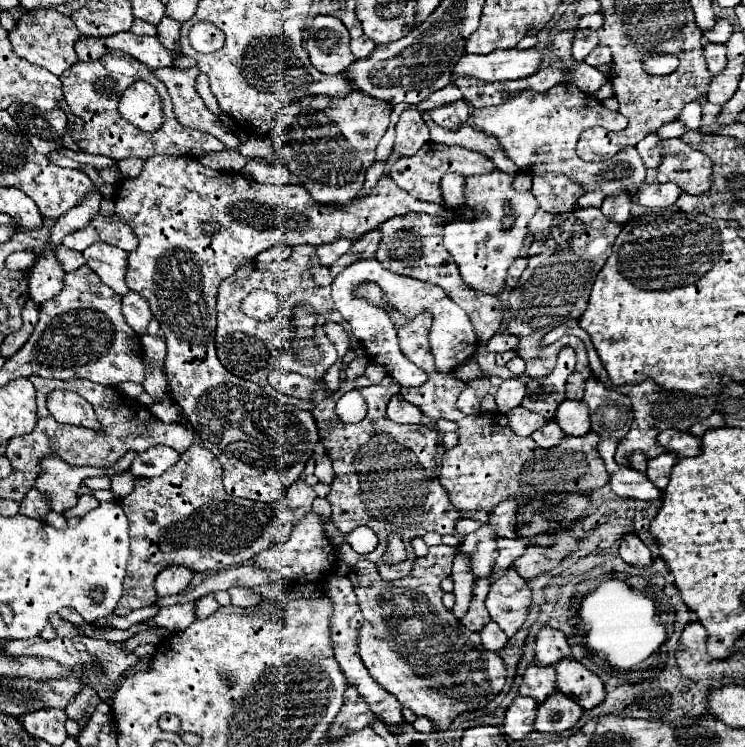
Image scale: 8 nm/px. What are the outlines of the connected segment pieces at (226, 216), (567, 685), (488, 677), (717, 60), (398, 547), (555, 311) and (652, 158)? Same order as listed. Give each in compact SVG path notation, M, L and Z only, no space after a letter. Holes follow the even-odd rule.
M154 155L154 157L148 157L148 159L144 161L142 173L140 173L136 179L126 179L126 181L120 185L120 193L118 193L118 199L116 199L116 215L118 215L122 221L126 221L126 223L134 229L134 233L138 235L138 241L140 241L138 249L128 255L126 283L128 283L128 287L130 287L130 291L140 293L140 295L148 301L154 319L160 321L160 327L162 327L164 337L166 337L166 343L168 343L168 355L166 355L166 359L164 359L164 373L166 373L170 397L182 407L184 415L188 417L188 423L190 423L192 429L200 435L202 445L208 447L208 451L212 451L214 455L218 455L218 459L220 459L220 463L222 463L222 469L224 469L222 479L224 479L224 489L226 489L228 495L232 495L232 497L242 497L242 499L252 499L252 501L264 501L264 503L274 503L274 501L282 499L282 497L286 495L288 487L292 485L292 481L296 481L296 479L302 475L304 465L306 465L306 461L310 459L310 455L314 453L314 447L316 447L316 443L320 441L320 437L318 437L316 421L314 421L314 417L312 417L310 411L296 409L294 405L278 405L270 395L264 393L264 389L262 389L260 385L250 383L250 381L244 381L244 379L238 379L236 375L228 373L228 371L222 367L222 363L220 363L218 357L216 357L216 349L214 349L216 293L218 293L218 285L220 285L226 277L234 275L238 267L242 267L244 263L252 261L260 251L266 251L268 247L272 247L272 245L276 245L276 243L282 243L282 241L284 241L284 243L290 243L290 245L324 245L324 243L334 243L334 241L338 241L338 239L350 239L350 241L354 241L354 239L362 237L364 233L376 229L376 227L382 225L384 221L388 221L388 219L392 219L392 217L398 217L398 215L404 215L404 213L410 213L410 211L414 211L414 213L426 213L426 215L442 215L442 213L444 213L444 207L442 207L442 205L436 205L436 203L424 203L424 201L414 199L414 197L408 195L404 189L400 189L388 175L382 175L382 177L378 179L376 187L370 189L368 195L362 195L362 197L354 199L348 207L336 207L336 205L322 205L322 203L316 203L316 201L310 197L308 189L302 187L302 185L264 185L264 183L258 183L258 181L254 181L254 179L246 179L242 173L234 173L234 171L232 171L232 173L228 173L228 171L222 173L222 171L204 167L204 165L202 165L200 161L196 161L196 159L170 157L170 155ZM204 221L218 221L218 223L220 223L220 233L216 233L216 235L212 235L212 237L210 237L210 235L204 235L204 233L200 231L200 225L202 225Z
M560 661L556 665L558 691L574 699L582 709L594 709L604 701L604 685L578 661Z
M436 545L428 549L428 555L414 561L414 571L402 579L386 581L378 575L378 567L371 561L363 560L354 565L348 573L358 605L362 609L362 627L358 631L358 655L364 661L368 673L388 693L392 693L402 707L412 709L418 717L428 717L436 731L450 729L454 717L466 711L484 709L504 687L508 671L498 653L488 651L482 645L478 633L464 629L458 619L442 605L440 581L452 571L454 547Z
M708 43L704 47L704 57L706 57L706 63L708 63L708 71L712 75L718 75L726 63L728 63L728 53L726 53L726 45L714 45L714 43Z
M392 533L392 537L388 537L388 551L386 551L384 559L390 563L400 563L404 557L406 557L406 547L404 547L402 539Z
M580 207L574 213L570 213L570 217L566 221L562 221L558 227L560 227L560 229L556 229L558 233L554 233L554 237L558 239L558 247L550 251L542 241L536 241L530 251L538 251L538 253L528 257L528 269L522 273L518 285L510 293L512 319L508 319L506 331L516 333L520 337L518 355L526 361L526 373L530 376L525 373L515 375L506 366L496 365L495 354L483 348L478 349L477 360L480 370L486 377L499 376L503 380L516 378L526 385L531 380L530 377L538 379L538 377L546 377L548 373L552 373L552 369L556 367L560 349L572 347L576 351L576 367L574 367L574 373L568 377L566 397L580 401L584 397L584 387L586 387L584 383L592 377L592 369L588 365L588 355L586 355L582 341L554 343L544 349L540 347L540 341L554 327L558 327L570 319L578 319L584 313L588 297L590 297L590 289L596 281L596 275L604 267L606 259L610 257L612 245L614 245L616 237L620 235L622 225L606 219L600 209ZM560 237L572 237L570 245L560 245Z
M654 133L646 135L638 145L636 145L640 157L644 159L646 167L658 167L662 163L662 139Z

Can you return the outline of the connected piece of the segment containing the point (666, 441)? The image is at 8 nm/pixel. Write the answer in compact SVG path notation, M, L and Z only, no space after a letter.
M666 429L658 437L660 445L664 445L668 451L676 453L678 457L696 457L700 455L700 437L690 435L688 431L678 429Z

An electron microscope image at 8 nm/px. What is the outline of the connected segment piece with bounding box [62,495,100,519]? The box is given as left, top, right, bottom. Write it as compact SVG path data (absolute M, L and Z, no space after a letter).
M82 495L82 497L78 499L78 505L76 505L72 511L62 513L62 515L64 515L66 519L70 519L70 517L84 517L88 511L96 509L98 503L100 503L100 501L98 501L94 495Z

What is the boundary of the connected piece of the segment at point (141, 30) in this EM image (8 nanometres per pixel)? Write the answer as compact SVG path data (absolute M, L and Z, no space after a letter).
M135 19L131 28L133 33L140 36L142 35L154 36L157 33L155 25L152 25L140 19Z

